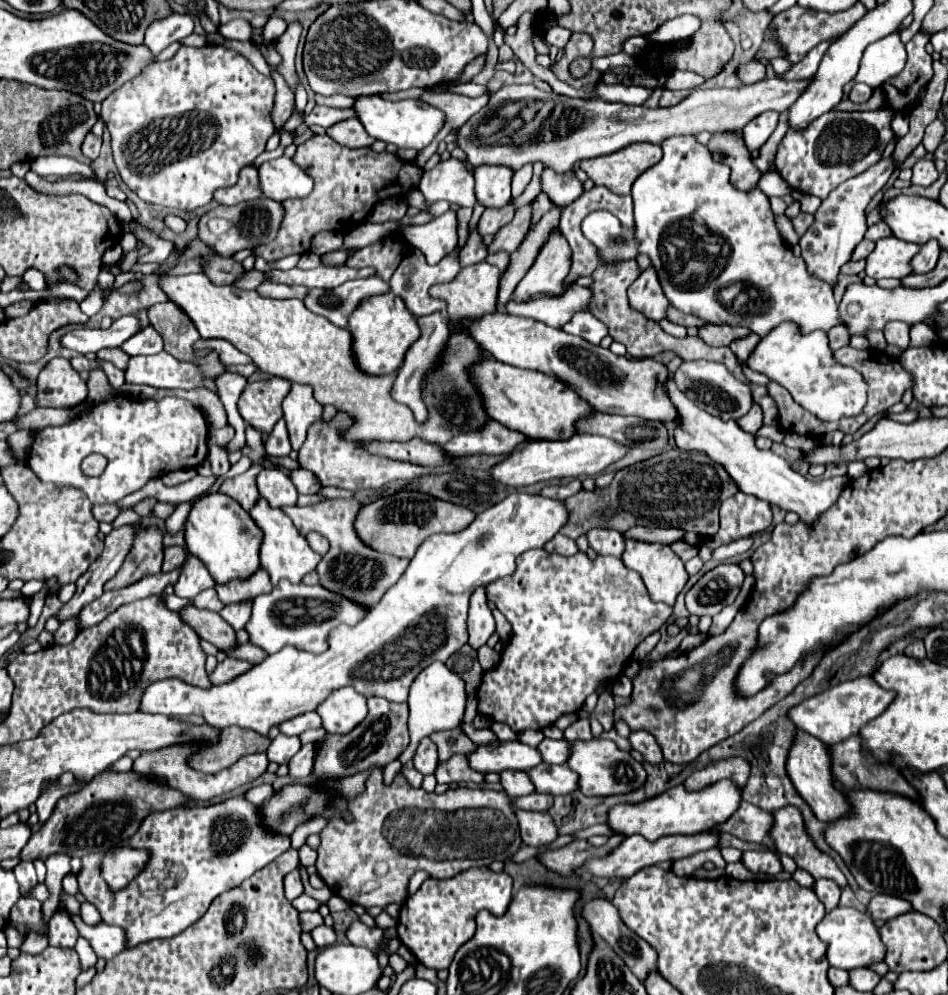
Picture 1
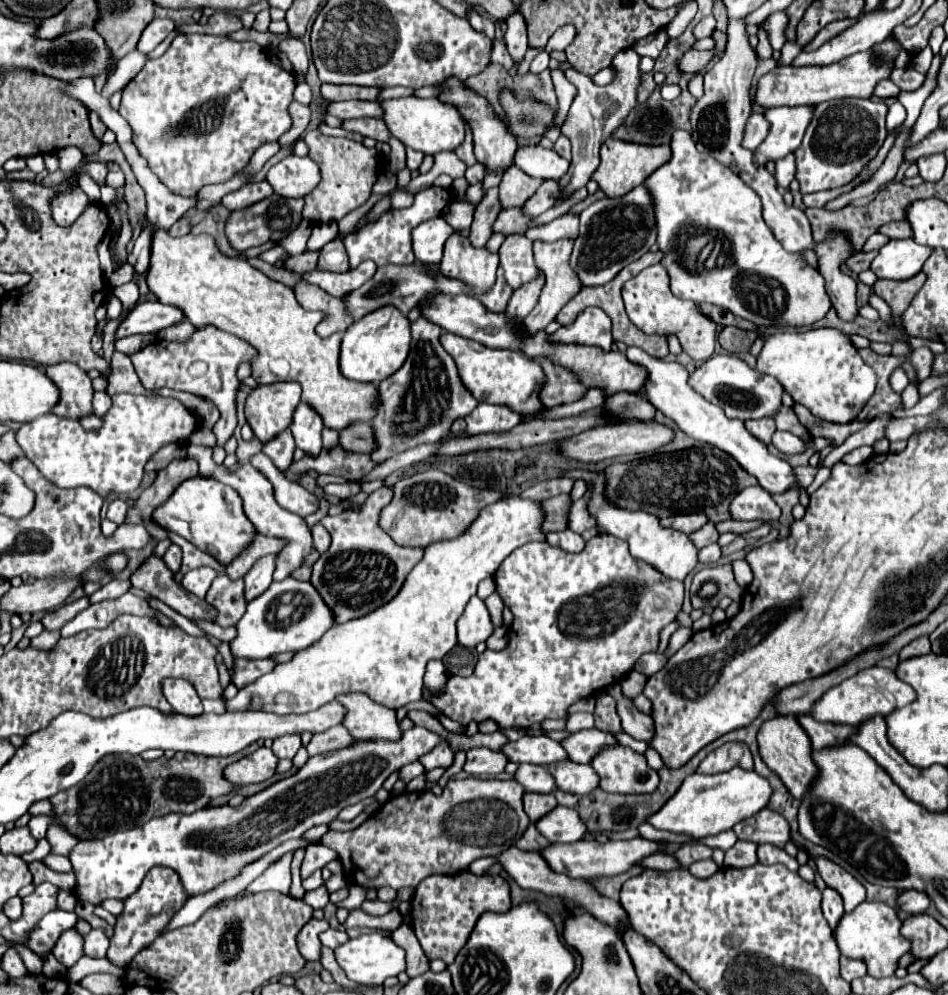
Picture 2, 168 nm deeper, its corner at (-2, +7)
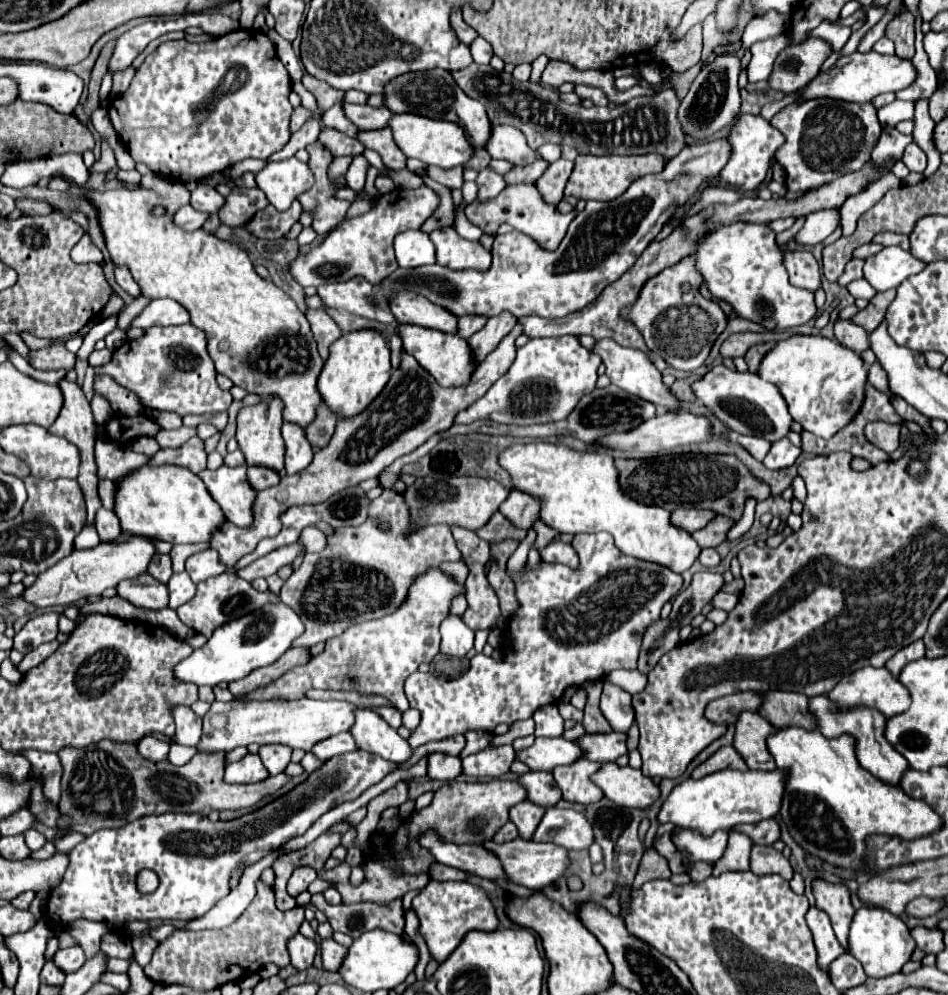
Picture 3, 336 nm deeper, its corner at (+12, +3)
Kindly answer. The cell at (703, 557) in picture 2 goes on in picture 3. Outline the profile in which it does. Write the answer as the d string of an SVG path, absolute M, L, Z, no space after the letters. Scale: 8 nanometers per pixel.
M702 549L698 561L704 565L704 567L716 567L720 563L720 555L716 553L716 549Z

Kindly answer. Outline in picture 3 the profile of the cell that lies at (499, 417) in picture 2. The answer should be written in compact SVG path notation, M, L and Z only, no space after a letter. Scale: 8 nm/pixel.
M574 335L530 339L524 347L518 349L512 367L488 389L484 397L460 411L454 423L468 425L478 419L494 419L506 425L536 425L562 421L564 417L568 417L568 413L572 413L572 409L586 393L594 391L598 379L598 365L600 357L584 349Z

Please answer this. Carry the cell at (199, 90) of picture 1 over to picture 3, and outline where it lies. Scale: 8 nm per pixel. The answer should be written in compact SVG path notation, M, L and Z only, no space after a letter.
M238 29L238 31L230 31L226 35L220 35L220 37L214 37L210 41L204 41L204 43L190 43L186 39L180 39L180 41L168 41L168 43L162 43L154 53L150 53L144 63L140 65L140 69L136 71L128 91L114 99L110 103L110 109L108 109L108 115L110 115L110 121L118 133L118 137L122 139L122 143L126 145L126 149L130 151L130 155L134 157L134 161L142 161L146 163L154 173L160 173L160 175L170 175L172 179L176 181L182 181L182 183L188 183L188 181L202 181L202 179L208 179L210 175L216 175L216 173L222 173L226 171L230 165L238 163L238 161L244 161L248 157L252 159L266 159L270 157L274 151L280 151L288 139L290 139L290 115L292 115L292 105L288 101L288 95L292 91L292 83L290 83L290 77L288 77L288 71L284 69L282 61L278 59L276 55L276 49L274 49L274 43L268 39L266 33L262 31L254 31L254 29Z

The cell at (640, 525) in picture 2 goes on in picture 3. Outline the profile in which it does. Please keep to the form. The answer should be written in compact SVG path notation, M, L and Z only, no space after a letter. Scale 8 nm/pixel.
M516 443L500 453L498 463L508 471L512 489L540 499L538 517L560 533L608 531L624 555L654 561L674 573L690 569L702 551L688 531L672 525L670 511L656 505L640 505L624 495L614 457L608 453L576 451L558 443Z

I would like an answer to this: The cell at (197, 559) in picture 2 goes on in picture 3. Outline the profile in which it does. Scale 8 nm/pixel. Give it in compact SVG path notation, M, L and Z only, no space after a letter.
M206 549L202 553L196 553L196 555L190 555L186 559L186 571L188 575L192 577L194 583L200 583L200 581L206 581L210 577L216 577L220 573L224 573L224 565L218 563L218 553L216 549Z

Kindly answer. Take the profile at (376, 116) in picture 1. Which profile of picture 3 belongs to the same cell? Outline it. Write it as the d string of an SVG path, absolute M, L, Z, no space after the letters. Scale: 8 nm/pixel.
M402 113L402 115L392 117L390 129L394 131L394 139L406 157L420 159L428 165L452 169L452 167L468 163L474 157L474 147L464 137L464 131L460 129L458 123L436 121L436 119L428 119L428 117L420 117L412 113Z

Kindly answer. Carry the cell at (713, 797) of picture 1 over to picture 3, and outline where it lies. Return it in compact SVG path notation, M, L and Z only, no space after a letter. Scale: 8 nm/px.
M774 769L772 773L766 771L716 771L710 773L704 779L686 779L680 785L676 785L670 793L670 797L664 801L658 821L668 823L672 821L676 827L688 827L694 831L700 831L702 835L712 835L716 829L732 829L734 825L742 823L758 823L770 817L776 817L782 805L782 795L784 795L784 781L788 779L788 771L784 769Z

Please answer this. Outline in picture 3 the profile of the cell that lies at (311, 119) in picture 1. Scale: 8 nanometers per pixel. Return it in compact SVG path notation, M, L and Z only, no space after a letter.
M344 105L346 115L360 131L374 131L388 127L388 121L392 119L392 113L386 107L368 107L368 105Z

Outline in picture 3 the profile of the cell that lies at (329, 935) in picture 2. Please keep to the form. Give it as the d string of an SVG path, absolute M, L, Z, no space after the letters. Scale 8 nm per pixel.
M324 939L322 945L322 965L326 971L336 973L340 969L340 961L344 959L344 955L348 955L348 949L338 945L334 939Z

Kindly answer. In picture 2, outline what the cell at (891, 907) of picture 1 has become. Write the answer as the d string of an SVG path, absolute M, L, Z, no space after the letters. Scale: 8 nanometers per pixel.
M900 891L898 899L896 899L896 907L910 915L924 913L928 909L928 905L930 905L930 899L926 897L926 893L920 893L920 891Z

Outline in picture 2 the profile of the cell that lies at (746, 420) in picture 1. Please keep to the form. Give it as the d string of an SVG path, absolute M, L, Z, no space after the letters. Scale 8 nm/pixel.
M770 417L758 419L758 421L750 419L750 421L746 421L746 429L748 429L754 437L758 437L760 441L764 441L764 443L770 445L770 437L772 437L772 433L776 431L776 425L774 425L774 419L770 419Z

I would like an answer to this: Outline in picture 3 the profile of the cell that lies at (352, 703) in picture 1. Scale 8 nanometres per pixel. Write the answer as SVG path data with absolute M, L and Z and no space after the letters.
M358 709L356 723L350 733L354 735L358 747L368 753L380 755L398 765L404 765L412 759L414 751L408 745L408 741L402 739L396 729L388 727L388 723L384 723L382 717L372 711Z

